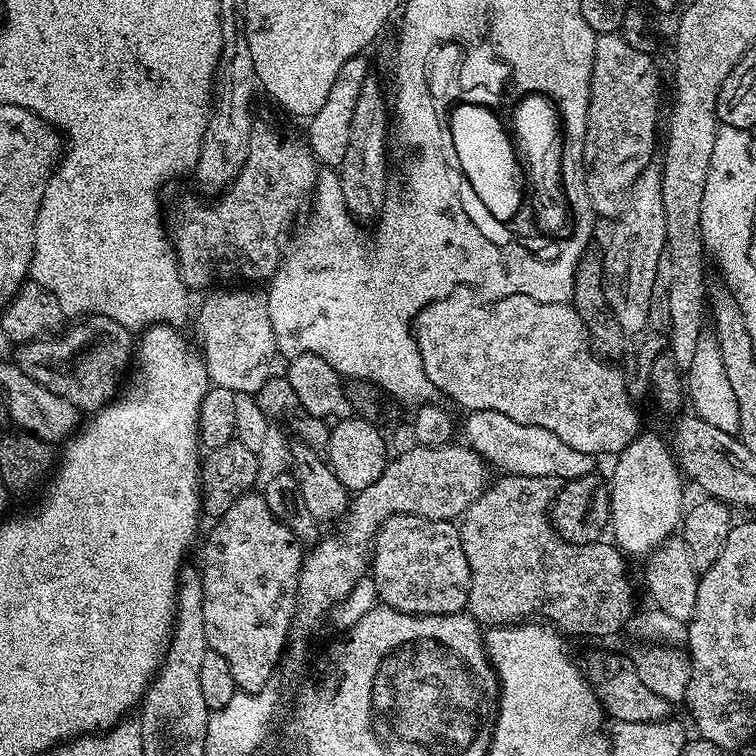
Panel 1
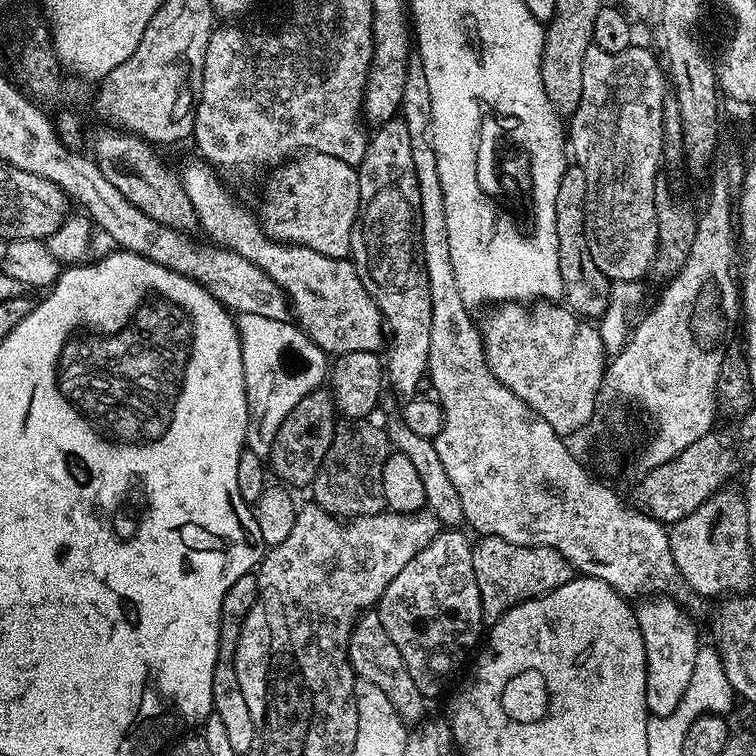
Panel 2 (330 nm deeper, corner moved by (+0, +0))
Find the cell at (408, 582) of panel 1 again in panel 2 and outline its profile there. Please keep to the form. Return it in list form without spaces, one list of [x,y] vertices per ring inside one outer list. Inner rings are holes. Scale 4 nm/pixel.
[[[441,530],[423,550],[410,558],[410,562],[406,562],[406,566],[402,566],[398,578],[386,586],[386,594],[382,594],[378,605],[382,626],[386,626],[390,642],[398,646],[402,662],[406,662],[406,670],[410,670],[410,678],[414,678],[414,686],[418,686],[425,698],[443,694],[448,676],[454,675],[460,667],[465,667],[470,653],[481,643],[486,628],[478,594],[478,578],[474,578],[473,541],[467,540],[462,533],[460,530]]]

